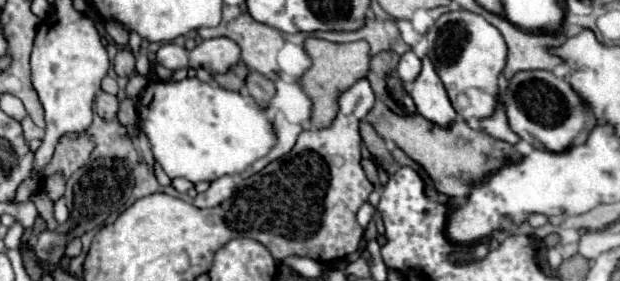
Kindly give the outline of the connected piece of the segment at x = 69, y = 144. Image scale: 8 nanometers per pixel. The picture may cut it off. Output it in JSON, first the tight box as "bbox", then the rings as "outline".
{"bbox":[45,134,93,178],"outline":[[[85,134],[77,136],[77,138],[63,136],[55,148],[51,164],[45,170],[45,176],[63,172],[65,178],[69,178],[75,170],[79,170],[83,166],[85,160],[89,160],[91,150],[93,150],[93,142],[89,136],[85,136]]]}

